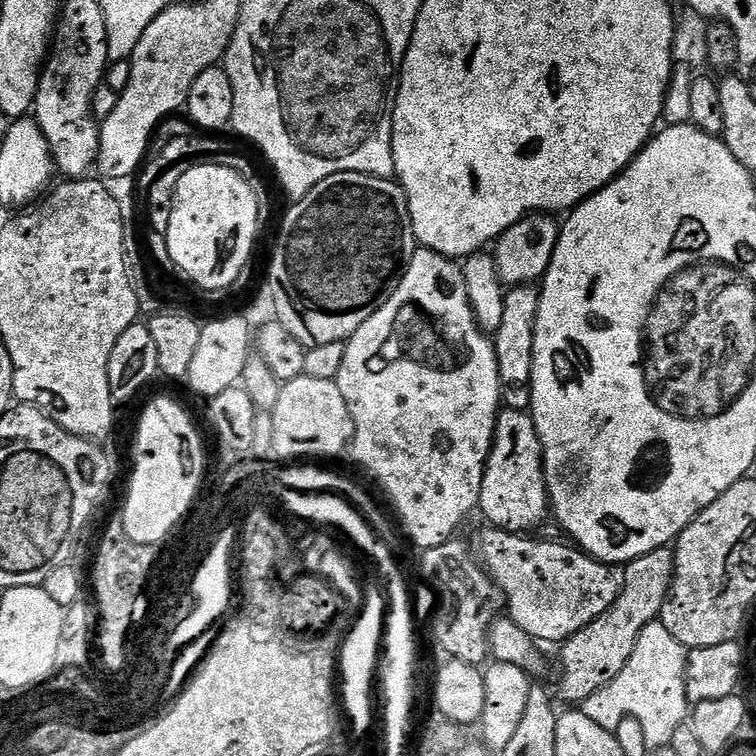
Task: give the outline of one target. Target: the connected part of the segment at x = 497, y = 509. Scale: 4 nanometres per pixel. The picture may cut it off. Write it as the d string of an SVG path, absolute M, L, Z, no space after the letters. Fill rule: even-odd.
M504 408L496 417L496 429L492 435L492 452L488 455L488 465L484 467L484 482L478 505L479 511L493 528L503 528L506 532L527 533L527 528L540 524L550 512L548 483L544 481L544 448L536 433L536 427L528 412L516 412L513 408Z

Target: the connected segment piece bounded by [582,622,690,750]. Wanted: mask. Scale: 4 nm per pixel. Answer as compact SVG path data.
M657 622L646 626L646 630L642 630L642 634L638 634L634 654L630 654L630 662L626 662L626 666L622 666L618 678L614 678L605 688L598 690L598 694L590 694L590 698L584 700L582 711L598 726L611 730L616 729L623 720L636 720L642 726L644 742L649 749L655 750L664 745L671 745L675 730L690 716L690 705L686 694L688 653L689 649L684 648L682 642L678 642L678 638L674 638L674 634L670 634L670 630L666 630L664 624Z

